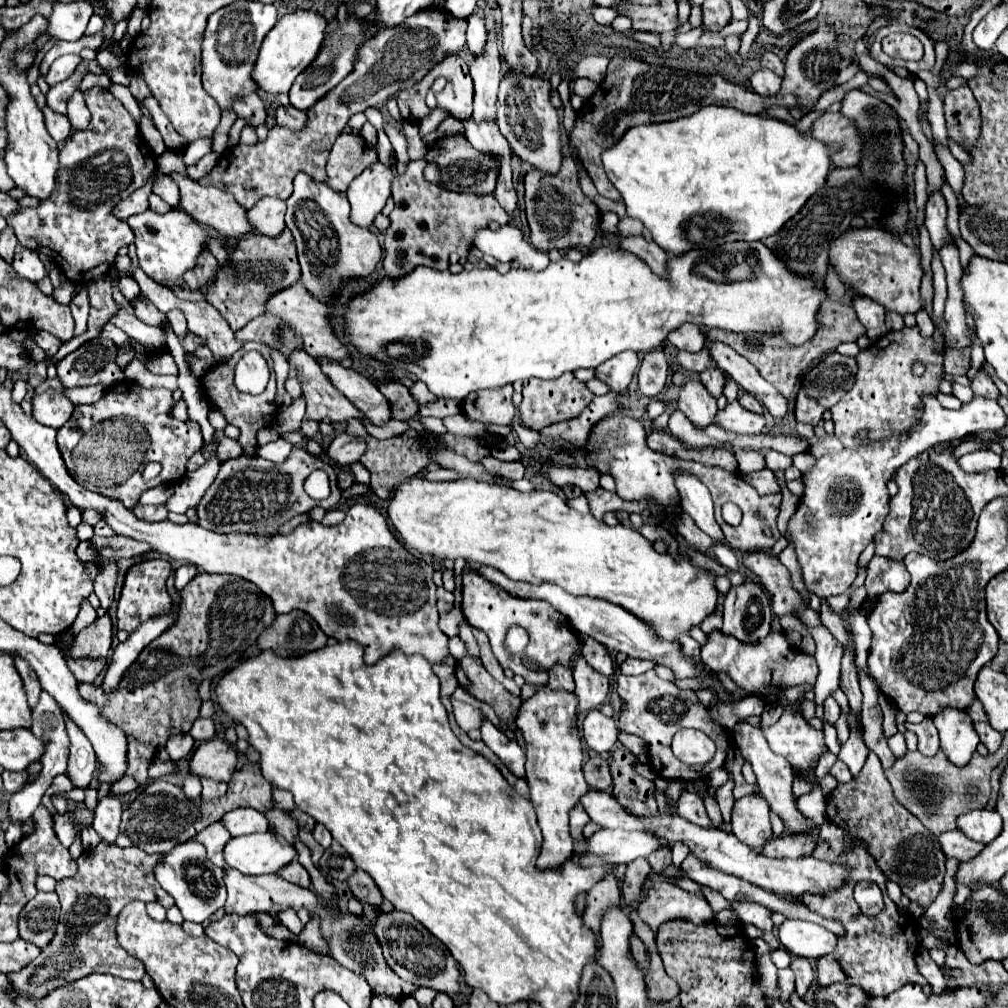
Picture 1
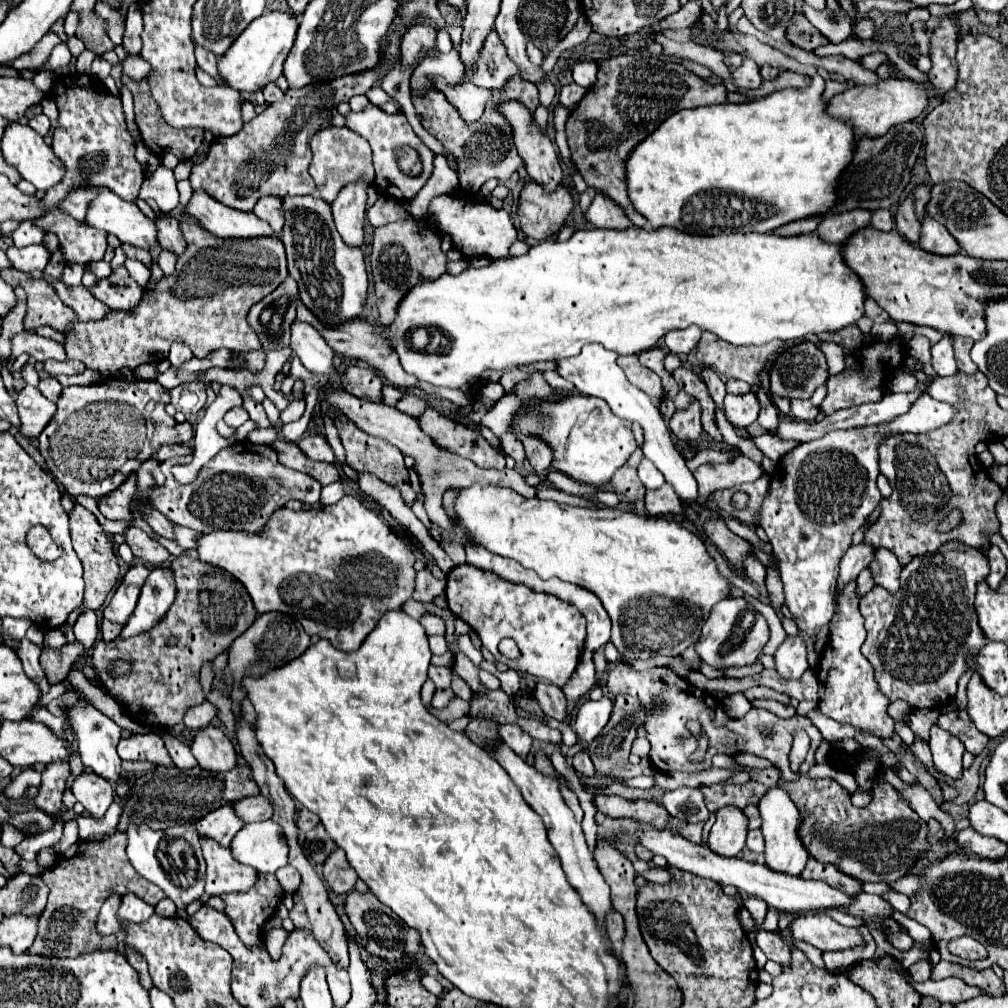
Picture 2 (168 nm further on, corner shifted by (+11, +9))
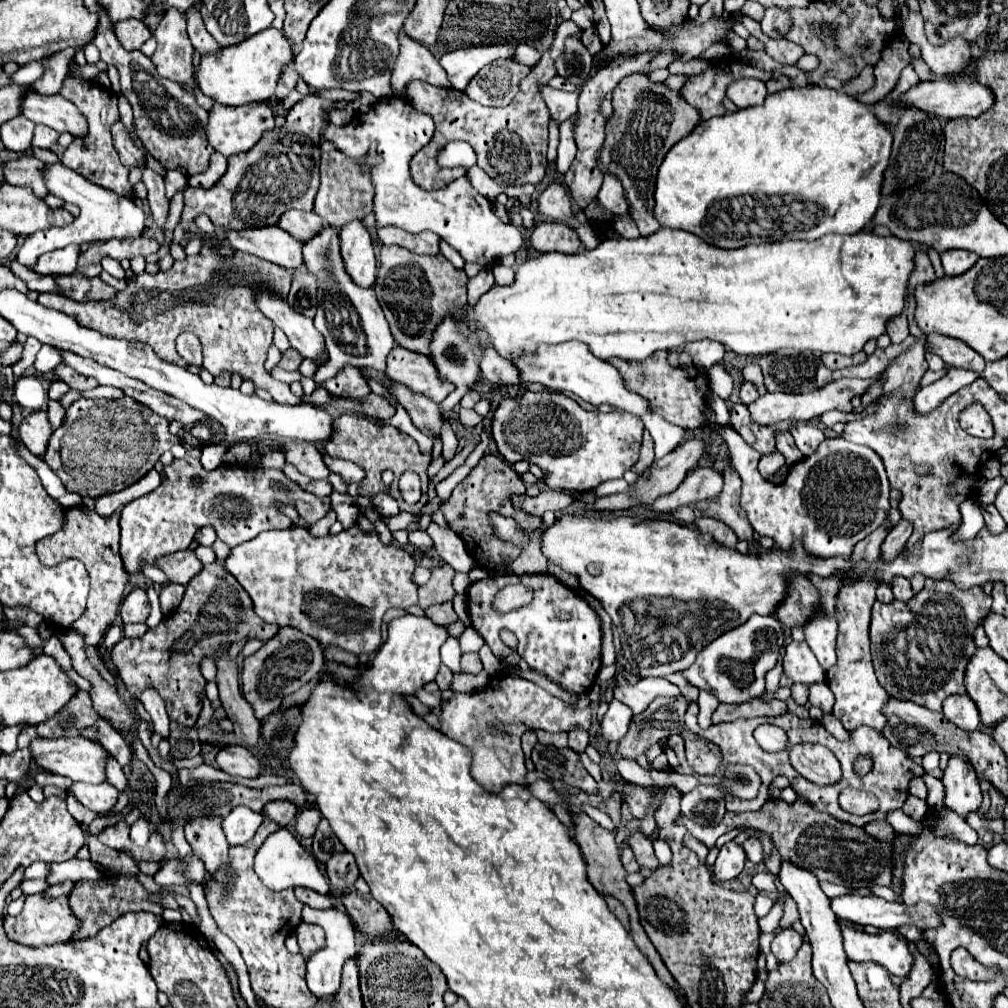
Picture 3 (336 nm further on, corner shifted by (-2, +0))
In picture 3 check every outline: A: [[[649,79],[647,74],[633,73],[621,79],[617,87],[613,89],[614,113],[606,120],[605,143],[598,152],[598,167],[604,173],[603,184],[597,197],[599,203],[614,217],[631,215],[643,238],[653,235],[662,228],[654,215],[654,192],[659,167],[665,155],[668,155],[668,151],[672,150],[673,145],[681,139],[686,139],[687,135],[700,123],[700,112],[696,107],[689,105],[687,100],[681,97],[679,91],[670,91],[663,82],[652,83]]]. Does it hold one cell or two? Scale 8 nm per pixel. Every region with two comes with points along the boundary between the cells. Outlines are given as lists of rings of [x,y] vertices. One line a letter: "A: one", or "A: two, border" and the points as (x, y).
A: two, border (604, 174), (613, 174), (620, 181), (628, 205), (628, 213)

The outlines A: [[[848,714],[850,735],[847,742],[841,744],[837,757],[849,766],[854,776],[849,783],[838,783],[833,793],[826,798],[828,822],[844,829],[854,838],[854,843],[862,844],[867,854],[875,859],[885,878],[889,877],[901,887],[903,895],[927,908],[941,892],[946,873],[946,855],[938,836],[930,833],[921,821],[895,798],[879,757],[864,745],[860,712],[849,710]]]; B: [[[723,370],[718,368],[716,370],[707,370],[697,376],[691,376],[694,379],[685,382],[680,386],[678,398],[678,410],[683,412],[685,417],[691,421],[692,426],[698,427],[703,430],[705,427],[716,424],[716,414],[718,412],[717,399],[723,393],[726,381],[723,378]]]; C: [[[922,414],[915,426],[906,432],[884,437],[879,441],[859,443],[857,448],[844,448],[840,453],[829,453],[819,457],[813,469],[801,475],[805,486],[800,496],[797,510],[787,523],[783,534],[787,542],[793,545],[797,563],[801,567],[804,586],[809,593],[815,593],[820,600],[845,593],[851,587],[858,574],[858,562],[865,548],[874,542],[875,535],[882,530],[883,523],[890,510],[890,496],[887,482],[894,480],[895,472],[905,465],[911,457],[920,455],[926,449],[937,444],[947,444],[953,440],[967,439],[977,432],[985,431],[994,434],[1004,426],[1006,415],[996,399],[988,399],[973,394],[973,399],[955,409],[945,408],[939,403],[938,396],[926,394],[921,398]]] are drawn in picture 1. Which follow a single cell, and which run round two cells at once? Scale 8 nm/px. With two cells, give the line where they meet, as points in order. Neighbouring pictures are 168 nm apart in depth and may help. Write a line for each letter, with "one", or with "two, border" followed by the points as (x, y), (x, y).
A: two, border (868, 750), (863, 766), (854, 776)
B: two, border (697, 376), (706, 390), (716, 400)
C: one

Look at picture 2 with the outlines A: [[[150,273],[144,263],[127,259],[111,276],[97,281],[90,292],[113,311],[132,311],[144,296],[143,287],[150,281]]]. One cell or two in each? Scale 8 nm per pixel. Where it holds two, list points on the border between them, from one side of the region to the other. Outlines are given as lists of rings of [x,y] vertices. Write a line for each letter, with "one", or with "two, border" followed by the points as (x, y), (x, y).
A: two, border (123, 264), (127, 272), (142, 287)

